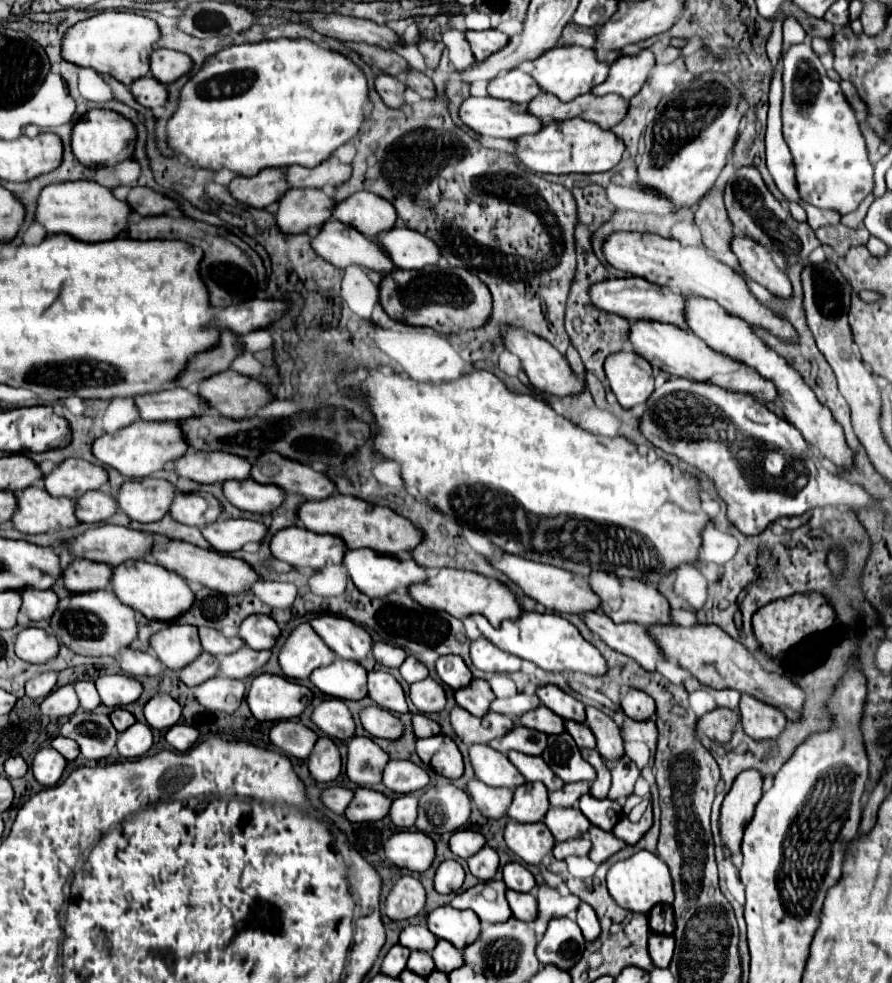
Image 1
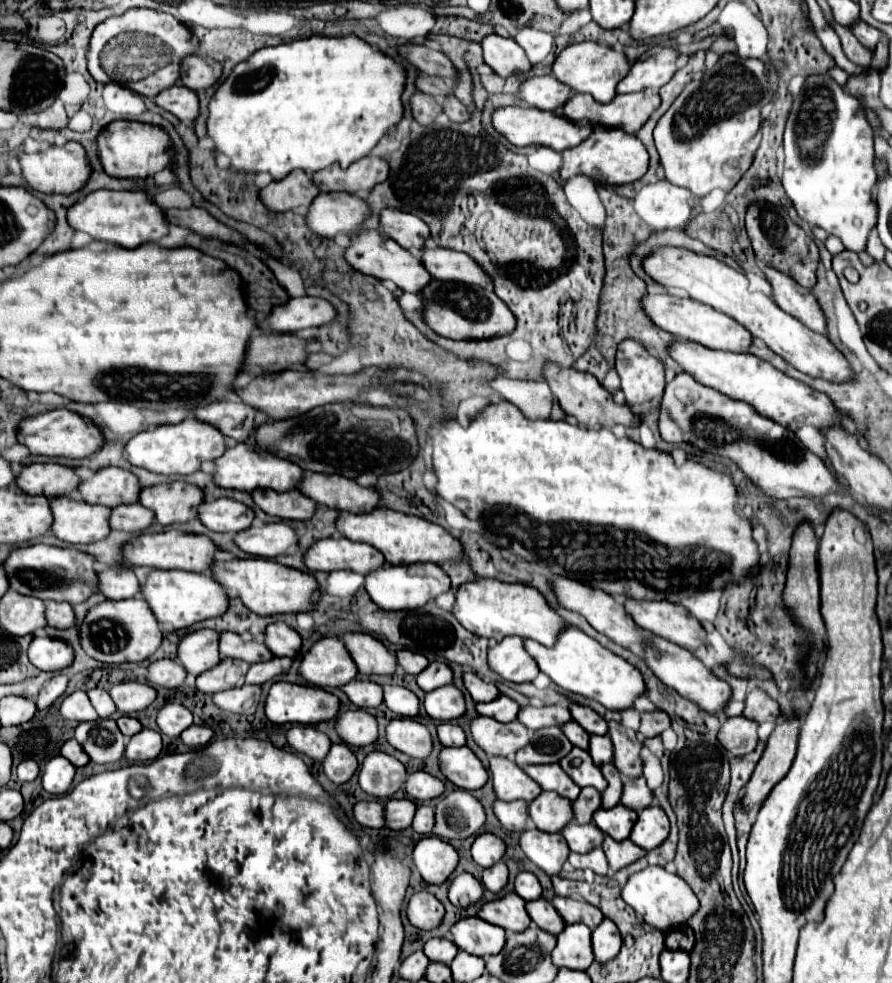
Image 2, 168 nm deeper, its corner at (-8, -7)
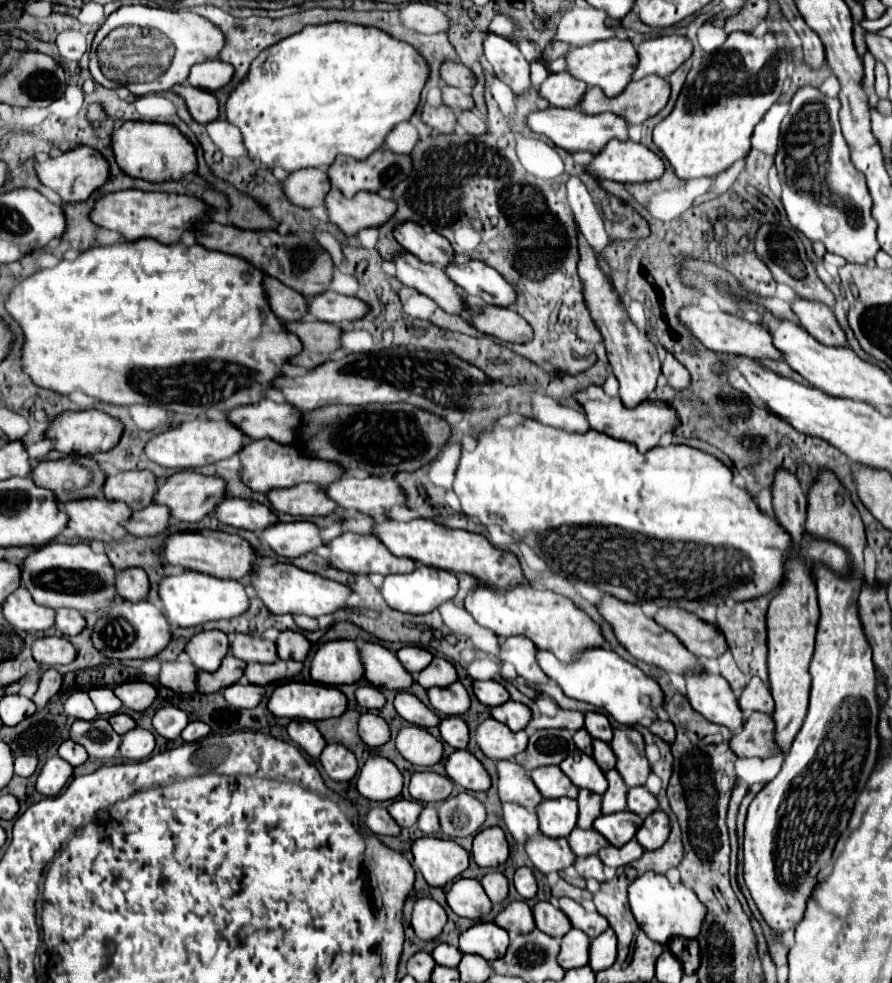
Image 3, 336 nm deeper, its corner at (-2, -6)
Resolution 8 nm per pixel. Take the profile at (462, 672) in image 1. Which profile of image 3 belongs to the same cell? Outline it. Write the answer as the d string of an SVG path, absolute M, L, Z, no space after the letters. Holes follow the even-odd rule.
M473 680L473 692L475 692L477 700L485 706L499 706L509 700L507 690L495 680L487 680L487 682Z

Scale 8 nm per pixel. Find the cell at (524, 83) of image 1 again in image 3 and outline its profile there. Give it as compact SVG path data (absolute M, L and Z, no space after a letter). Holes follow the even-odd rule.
M567 72L551 74L539 86L541 98L545 98L551 106L559 106L559 108L575 108L575 102L579 102L585 90L587 90L587 84L571 78L571 74Z

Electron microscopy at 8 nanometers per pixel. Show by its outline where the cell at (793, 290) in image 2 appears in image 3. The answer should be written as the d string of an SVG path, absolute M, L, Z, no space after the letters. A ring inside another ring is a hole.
M795 298L791 302L791 310L797 316L799 324L821 344L845 346L845 334L839 328L829 306L805 298Z

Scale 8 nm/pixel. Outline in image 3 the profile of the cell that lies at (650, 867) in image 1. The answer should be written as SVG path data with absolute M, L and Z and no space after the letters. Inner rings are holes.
M645 872L643 876L635 878L629 886L629 906L631 912L641 926L641 930L655 942L667 944L673 936L695 938L699 934L699 926L705 918L705 906L699 902L693 890L683 886L681 882L669 882L663 874Z

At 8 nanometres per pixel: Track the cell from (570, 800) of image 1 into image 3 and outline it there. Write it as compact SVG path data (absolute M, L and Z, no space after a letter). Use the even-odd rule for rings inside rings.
M581 788L579 790L579 796L577 796L577 802L579 802L579 818L577 818L577 826L587 830L593 826L593 820L601 814L601 796L591 792L591 790L585 790Z

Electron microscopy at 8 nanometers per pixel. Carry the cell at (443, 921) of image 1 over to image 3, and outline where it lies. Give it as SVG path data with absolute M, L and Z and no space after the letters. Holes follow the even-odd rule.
M477 922L459 936L459 950L463 954L477 954L485 960L495 960L505 954L509 936L493 922Z

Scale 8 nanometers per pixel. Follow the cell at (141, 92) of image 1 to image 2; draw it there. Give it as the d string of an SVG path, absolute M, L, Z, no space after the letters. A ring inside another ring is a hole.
M175 85L171 89L161 91L155 97L155 103L167 111L171 111L175 117L179 117L185 123L193 123L199 117L199 97L193 89L187 89L185 85Z

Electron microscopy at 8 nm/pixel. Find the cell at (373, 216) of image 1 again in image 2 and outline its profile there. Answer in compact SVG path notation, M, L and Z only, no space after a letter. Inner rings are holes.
M381 211L381 233L387 233L405 249L425 249L429 227L413 213Z

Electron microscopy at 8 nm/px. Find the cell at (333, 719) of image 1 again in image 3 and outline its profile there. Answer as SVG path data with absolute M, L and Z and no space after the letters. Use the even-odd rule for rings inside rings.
M365 712L359 716L359 736L367 746L381 746L389 740L391 732L383 718L379 718L377 714Z

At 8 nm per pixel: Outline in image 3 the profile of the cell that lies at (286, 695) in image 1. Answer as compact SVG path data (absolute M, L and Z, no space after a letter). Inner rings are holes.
M285 682L275 686L267 708L277 718L317 722L341 716L347 708L347 698L333 686L319 686L313 682Z

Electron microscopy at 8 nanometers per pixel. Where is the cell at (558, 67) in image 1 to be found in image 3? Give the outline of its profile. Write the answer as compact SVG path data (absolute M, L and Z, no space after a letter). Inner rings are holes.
M609 38L609 40L599 40L593 44L569 50L565 56L565 62L567 62L567 72L573 78L583 80L589 86L601 88L603 94L611 98L615 94L621 94L623 88L631 82L631 74L635 70L635 62L637 62L637 52L629 40Z

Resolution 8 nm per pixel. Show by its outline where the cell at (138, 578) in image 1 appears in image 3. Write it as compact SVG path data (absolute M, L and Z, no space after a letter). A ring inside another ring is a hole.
M185 570L177 576L165 576L159 580L159 598L163 602L163 616L173 626L197 626L209 620L235 618L249 606L245 586L237 580L221 580L209 574Z

